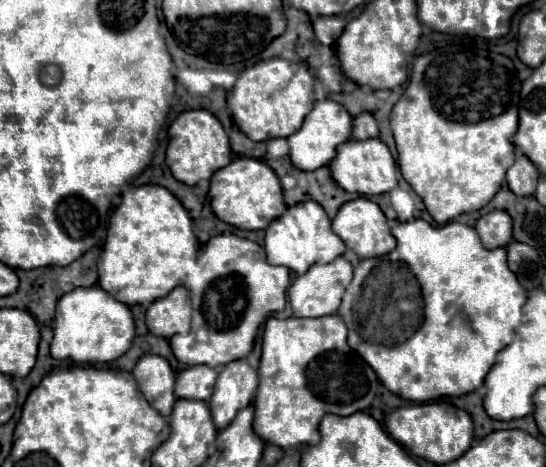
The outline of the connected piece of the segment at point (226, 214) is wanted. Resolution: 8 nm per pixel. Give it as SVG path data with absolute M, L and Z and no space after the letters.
M242 156L242 158L232 160L228 166L220 168L210 178L208 196L210 196L214 214L226 224L232 224L242 230L266 228L272 220L276 220L286 210L278 176L264 160L256 160L256 158Z

